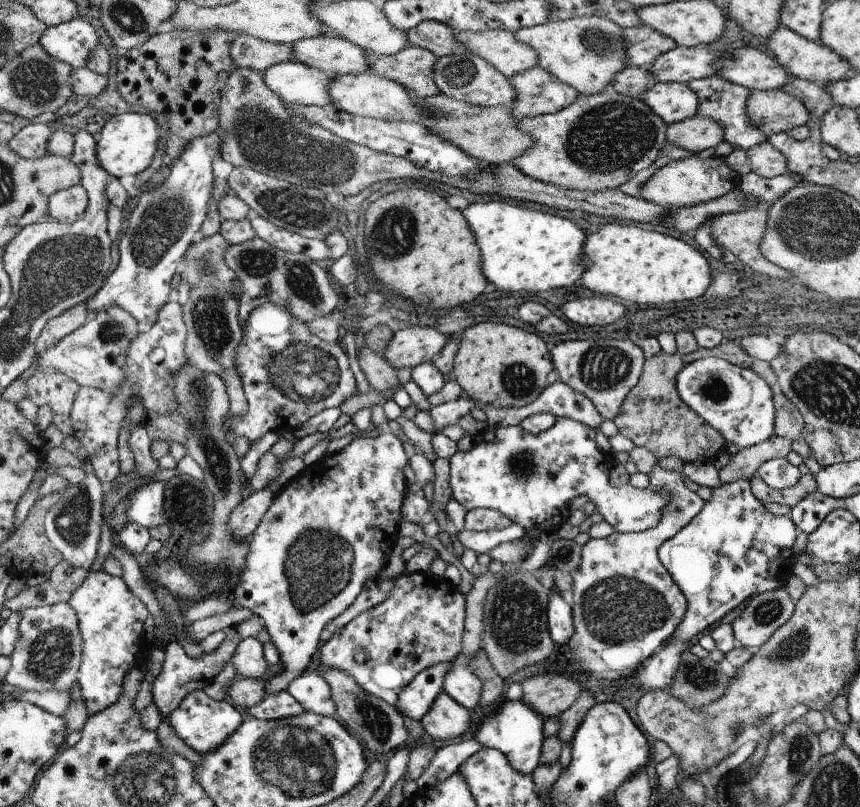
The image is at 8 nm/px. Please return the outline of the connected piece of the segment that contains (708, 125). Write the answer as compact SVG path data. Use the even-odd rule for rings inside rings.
M690 117L667 126L666 141L686 149L692 155L716 148L723 140L723 126L711 118Z

